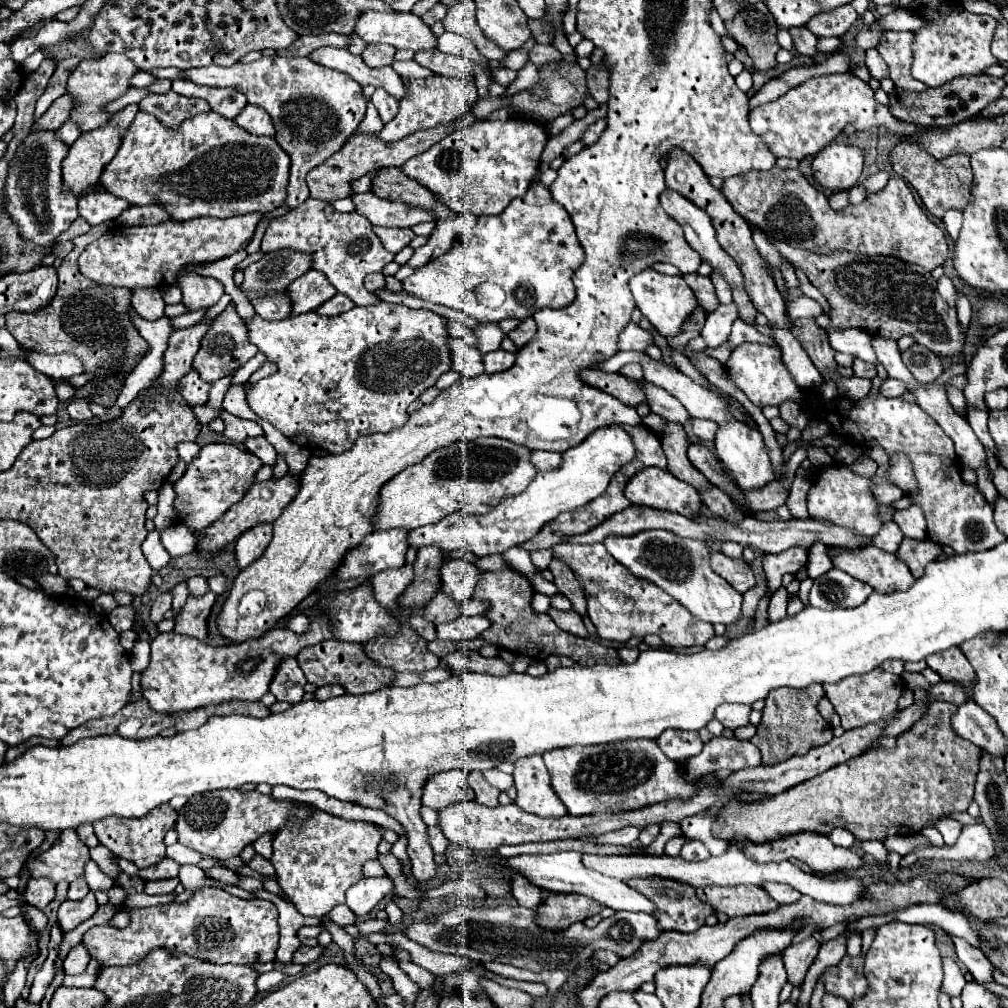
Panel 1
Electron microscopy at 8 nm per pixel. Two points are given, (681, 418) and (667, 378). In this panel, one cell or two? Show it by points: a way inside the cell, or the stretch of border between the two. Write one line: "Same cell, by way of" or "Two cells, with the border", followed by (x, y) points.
Two cells, with the border (643, 380), (656, 387), (665, 389), (670, 395), (676, 397), (688, 410), (691, 419)

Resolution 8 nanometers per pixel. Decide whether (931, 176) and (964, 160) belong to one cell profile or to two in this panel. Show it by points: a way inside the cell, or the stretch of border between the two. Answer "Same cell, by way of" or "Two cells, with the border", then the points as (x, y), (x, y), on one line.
Same cell, by way of (929, 167), (949, 170), (955, 167)

